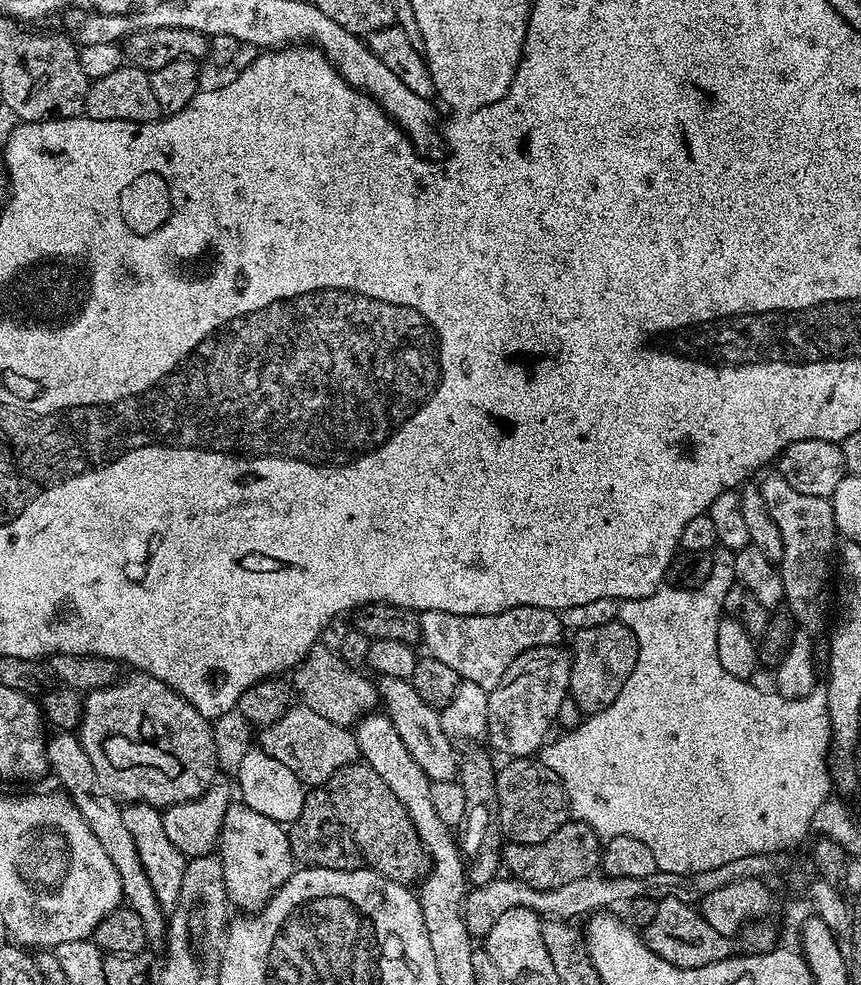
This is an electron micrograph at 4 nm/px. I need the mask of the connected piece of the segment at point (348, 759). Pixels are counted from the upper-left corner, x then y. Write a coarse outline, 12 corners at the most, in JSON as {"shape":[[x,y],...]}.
{"shape":[[293,703],[258,746],[324,786],[358,760],[356,733]]}

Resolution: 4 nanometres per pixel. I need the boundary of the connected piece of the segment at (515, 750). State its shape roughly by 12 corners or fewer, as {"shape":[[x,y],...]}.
{"shape":[[518,654],[488,694],[487,743],[539,753],[569,699],[572,657]]}

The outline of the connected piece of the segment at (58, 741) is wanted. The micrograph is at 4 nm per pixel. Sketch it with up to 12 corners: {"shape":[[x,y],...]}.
{"shape":[[79,735],[47,741],[48,766],[110,854],[149,945],[166,913],[138,858],[121,805],[102,786]]}

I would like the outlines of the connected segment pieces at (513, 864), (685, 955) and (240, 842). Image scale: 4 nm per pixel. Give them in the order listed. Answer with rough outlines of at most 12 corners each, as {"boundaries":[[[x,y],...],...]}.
{"boundaries":[[[570,818],[546,842],[509,843],[502,864],[545,892],[600,868],[602,837]],[[657,900],[645,942],[679,968],[733,955],[693,905]],[[242,802],[218,855],[229,901],[259,913],[294,871],[285,825]]]}

